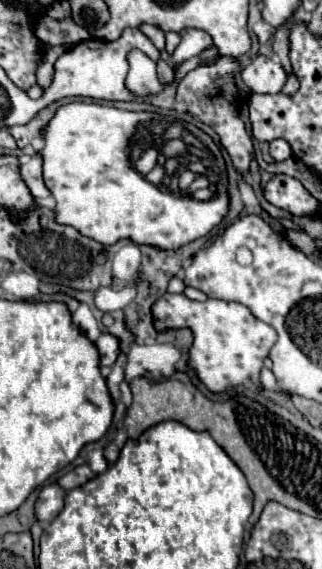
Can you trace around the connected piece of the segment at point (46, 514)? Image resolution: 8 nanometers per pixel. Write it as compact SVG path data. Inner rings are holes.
M50 484L50 486L44 486L40 490L40 496L36 500L36 506L34 506L34 514L38 518L38 522L50 522L64 506L64 496L66 492L58 486L58 484Z

